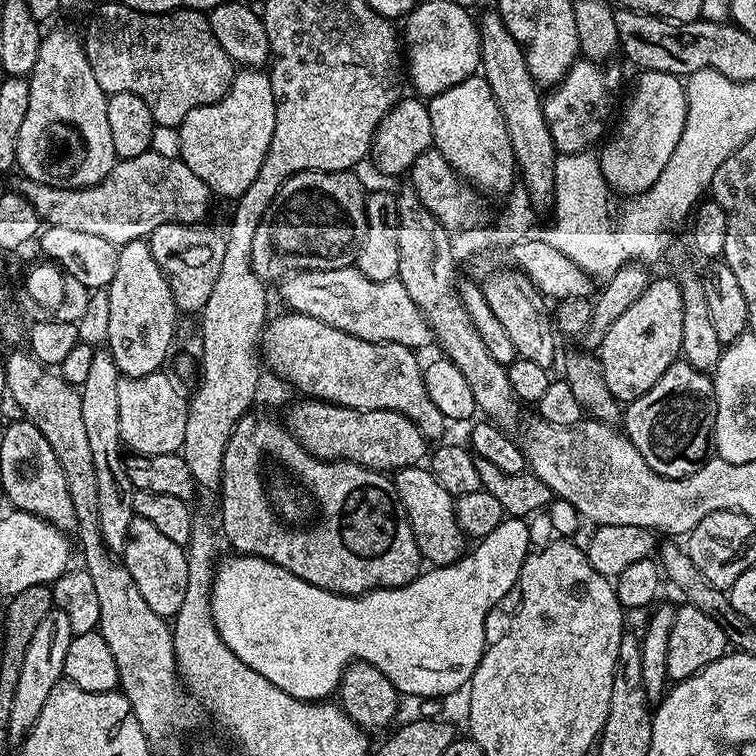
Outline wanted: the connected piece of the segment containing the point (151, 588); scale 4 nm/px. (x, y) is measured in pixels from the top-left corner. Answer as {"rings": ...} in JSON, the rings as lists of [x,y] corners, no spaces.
{"rings":[[[133,515],[128,541],[122,553],[122,563],[130,570],[142,598],[146,598],[146,606],[150,606],[150,610],[159,616],[175,617],[178,606],[182,606],[182,598],[186,595],[185,549],[170,542],[170,538],[165,538],[151,522],[146,522],[146,518]]]}

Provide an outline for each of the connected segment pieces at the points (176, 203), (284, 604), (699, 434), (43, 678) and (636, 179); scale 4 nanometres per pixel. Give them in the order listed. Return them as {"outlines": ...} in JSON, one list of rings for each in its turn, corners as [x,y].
{"outlines":[[[[151,149],[138,154],[136,158],[117,161],[110,174],[93,187],[59,188],[27,178],[21,181],[19,191],[28,199],[30,206],[38,210],[45,225],[62,226],[66,230],[78,230],[82,234],[95,234],[96,237],[106,238],[106,242],[114,242],[117,246],[145,239],[163,224],[199,224],[207,221],[208,203],[214,200],[213,193],[186,166],[184,160],[163,157]]],[[[505,518],[499,526],[486,534],[484,540],[479,541],[473,550],[465,551],[460,559],[452,564],[442,564],[429,567],[421,571],[416,579],[401,588],[378,588],[375,592],[365,592],[363,596],[339,596],[336,592],[327,592],[310,582],[306,582],[301,576],[290,574],[282,566],[278,566],[269,560],[263,560],[257,556],[241,556],[239,554],[228,554],[228,557],[221,559],[215,565],[216,577],[212,583],[212,613],[214,614],[214,626],[218,634],[222,634],[222,642],[234,650],[238,656],[251,670],[256,670],[262,674],[267,681],[272,682],[278,689],[284,690],[286,694],[293,695],[294,698],[308,701],[327,701],[339,689],[342,674],[347,670],[348,665],[353,662],[363,662],[382,670],[386,678],[396,687],[396,691],[408,696],[448,696],[451,692],[456,692],[465,687],[471,681],[474,670],[478,662],[484,656],[486,639],[484,640],[484,627],[488,624],[488,615],[492,612],[492,607],[507,594],[508,591],[517,587],[520,571],[524,565],[530,551],[528,543],[532,540],[532,532],[528,529],[529,521],[524,518]]],[[[682,358],[670,365],[666,374],[662,374],[662,378],[658,378],[646,394],[631,401],[622,412],[622,431],[630,442],[634,442],[638,454],[646,458],[646,466],[671,480],[694,474],[709,459],[715,425],[716,390],[713,377],[699,372]]],[[[59,610],[48,612],[46,618],[42,618],[42,623],[38,625],[38,630],[34,630],[34,639],[26,649],[26,659],[22,662],[22,675],[18,677],[18,690],[14,698],[14,707],[10,710],[10,722],[6,725],[8,740],[12,746],[19,746],[28,737],[28,731],[34,726],[38,714],[42,714],[42,705],[46,703],[46,697],[50,695],[50,690],[54,690],[54,686],[62,678],[61,669],[58,666],[63,665],[66,650],[70,650],[72,637],[70,621],[66,619],[66,614],[62,614]]],[[[662,70],[641,71],[639,75],[636,85],[632,88],[632,97],[629,98],[628,105],[625,106],[624,113],[621,114],[620,121],[616,124],[616,129],[614,129],[614,124],[610,135],[603,141],[598,152],[600,169],[609,188],[613,193],[620,195],[621,192],[622,195],[632,196],[632,198],[639,197],[641,192],[654,186],[662,170],[666,170],[666,162],[670,162],[670,154],[674,154],[674,146],[678,146],[678,138],[682,138],[688,109],[688,99],[684,93],[686,84],[681,77],[666,74]]]]}

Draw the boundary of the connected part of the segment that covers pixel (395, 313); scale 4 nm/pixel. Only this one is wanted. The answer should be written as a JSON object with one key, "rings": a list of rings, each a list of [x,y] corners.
{"rings":[[[335,268],[334,270],[310,270],[293,272],[279,281],[280,296],[288,303],[287,307],[298,314],[318,318],[326,326],[346,330],[354,338],[370,342],[394,342],[413,350],[421,350],[433,343],[432,327],[428,320],[414,306],[414,298],[406,294],[406,286],[397,278],[386,282],[374,282],[360,273],[360,269]]]}

